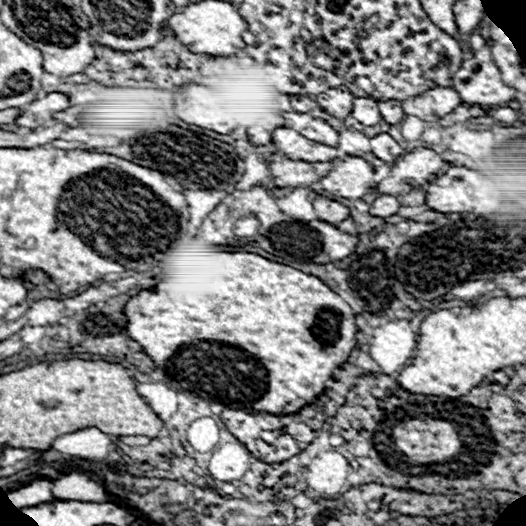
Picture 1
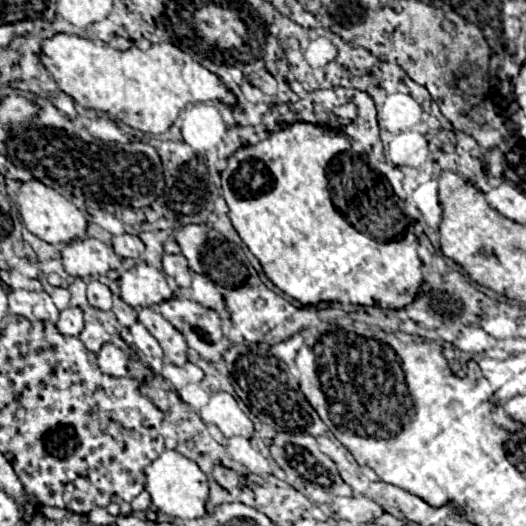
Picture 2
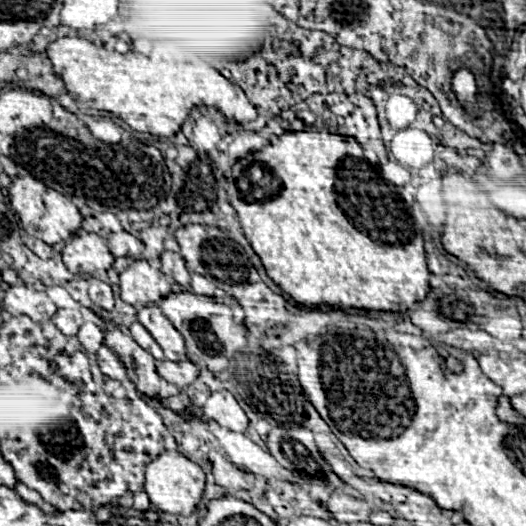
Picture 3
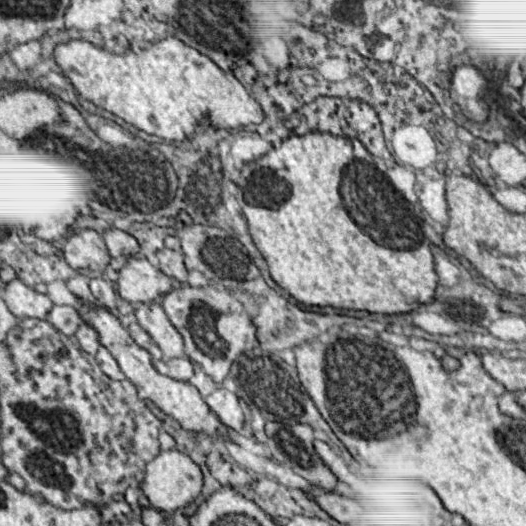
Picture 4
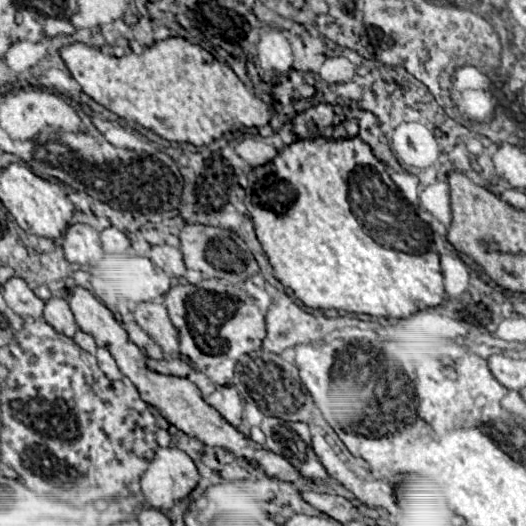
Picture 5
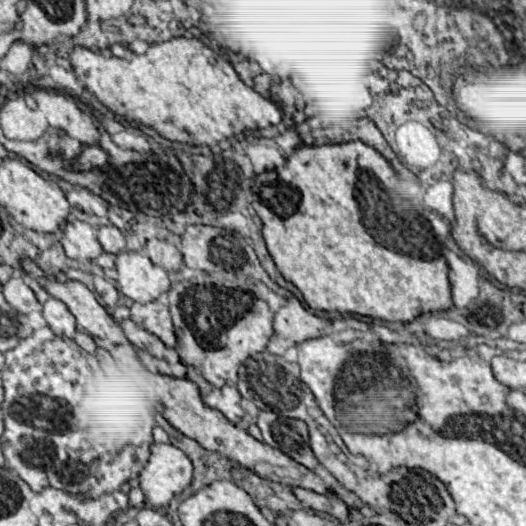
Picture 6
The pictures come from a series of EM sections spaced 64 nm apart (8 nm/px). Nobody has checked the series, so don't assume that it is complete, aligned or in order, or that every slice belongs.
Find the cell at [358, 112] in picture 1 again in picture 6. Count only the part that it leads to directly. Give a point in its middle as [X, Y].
[89, 345]

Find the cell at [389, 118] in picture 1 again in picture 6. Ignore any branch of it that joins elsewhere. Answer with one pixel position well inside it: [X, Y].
[62, 322]

